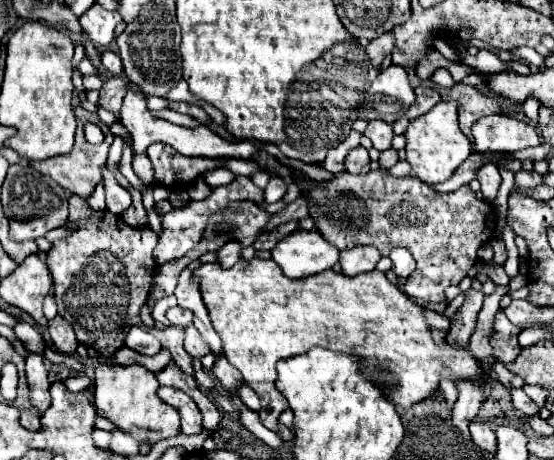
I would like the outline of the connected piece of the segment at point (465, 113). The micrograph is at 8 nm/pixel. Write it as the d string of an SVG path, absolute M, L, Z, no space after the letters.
M458 84L454 88L440 88L440 86L434 86L434 88L442 94L442 100L454 100L454 102L458 102L460 130L470 140L472 140L470 126L476 120L480 120L480 118L484 118L488 114L500 112L500 100L498 98L484 96L476 88L470 88L470 86L464 86L464 84Z

